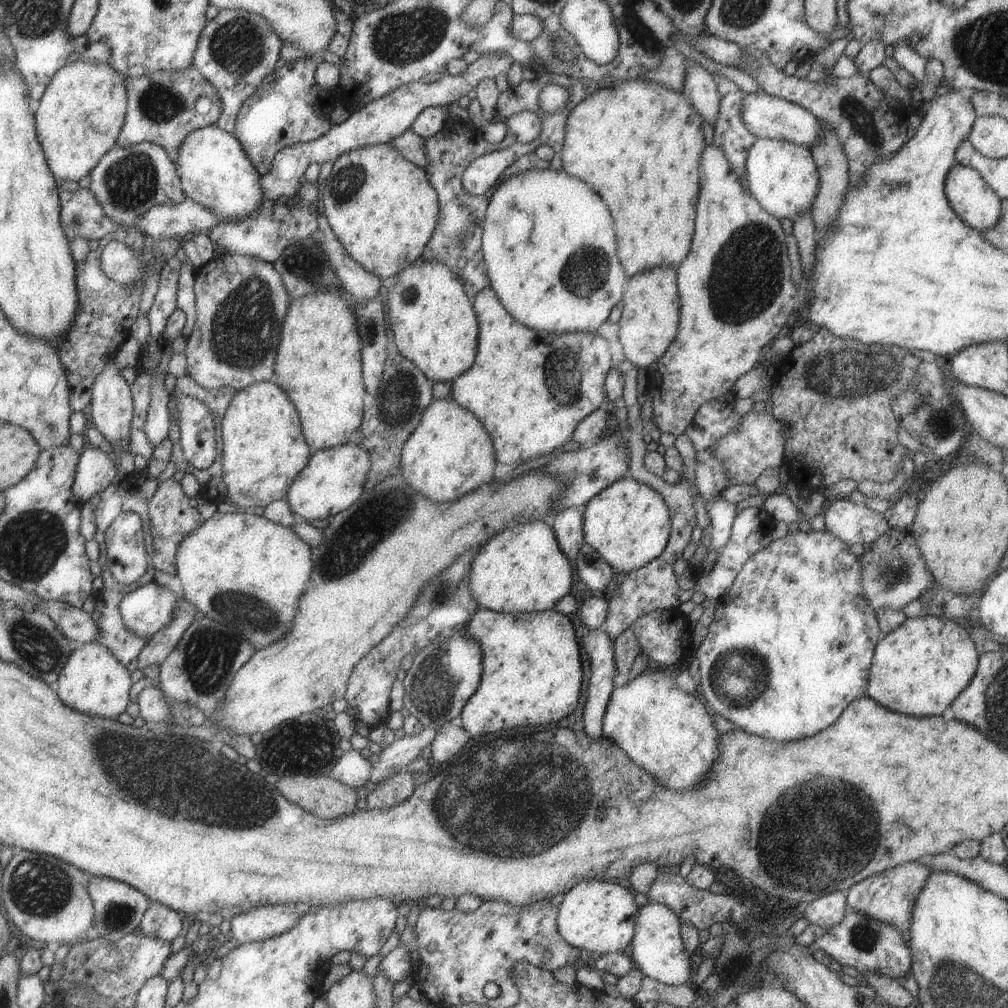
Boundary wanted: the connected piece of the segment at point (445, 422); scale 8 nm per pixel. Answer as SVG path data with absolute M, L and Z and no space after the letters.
M452 397L446 400L434 399L428 405L428 408L423 412L420 424L403 444L401 455L401 472L404 478L416 490L424 492L426 496L430 496L436 502L456 500L462 494L474 490L476 486L492 481L494 479L494 467L498 463L491 436L485 430L480 419L472 411L461 407Z

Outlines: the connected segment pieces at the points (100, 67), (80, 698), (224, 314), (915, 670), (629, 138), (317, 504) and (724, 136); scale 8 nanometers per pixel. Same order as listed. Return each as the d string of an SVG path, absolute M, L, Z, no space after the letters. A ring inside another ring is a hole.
M76 61L56 72L42 98L34 104L37 137L58 184L62 181L78 182L83 176L90 174L100 159L117 144L127 115L128 93L125 80L125 76L112 68L110 63Z
M98 641L83 644L69 656L55 685L60 700L71 709L87 715L117 719L129 705L131 672Z
M219 254L197 269L194 288L197 319L192 334L186 338L187 374L205 389L230 387L239 391L255 382L274 380L280 332L290 296L273 263L255 256Z
M942 615L907 618L876 645L870 669L868 697L887 709L908 716L944 714L976 674L979 645L970 637L967 625Z
M636 77L617 82L608 82L600 85L599 89L589 94L581 100L568 115L565 128L565 141L560 155L563 160L563 170L569 175L575 176L584 182L588 182L608 204L612 218L616 222L616 234L618 234L618 258L630 276L627 289L623 294L624 309L619 320L619 340L623 344L624 356L627 360L635 364L638 368L651 370L655 362L668 350L672 341L676 338L680 322L681 296L677 285L677 266L688 256L692 248L692 238L694 238L694 225L697 217L697 208L700 194L700 156L707 146L704 141L704 131L702 128L703 118L701 114L692 106L689 98L663 84L649 81L644 77Z
M348 442L313 453L308 464L300 471L288 489L286 500L289 507L308 522L330 518L362 496L371 469L369 452L358 443Z
M723 75L714 76L720 93L720 112L712 134L713 142L724 151L732 170L740 179L746 174L747 154L757 136L746 128L741 117L745 92Z

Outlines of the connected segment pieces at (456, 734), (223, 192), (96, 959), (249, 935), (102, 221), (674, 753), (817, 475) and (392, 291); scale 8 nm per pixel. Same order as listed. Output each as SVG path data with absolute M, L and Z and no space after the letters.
M446 722L438 729L432 739L431 762L448 762L454 754L460 752L460 748L470 740L472 735L464 728Z
M215 124L202 127L186 135L178 152L178 176L187 197L214 212L220 212L217 215L226 223L235 223L251 215L252 211L259 211L264 200L261 174L254 168L234 134Z
M128 933L119 941L108 942L92 938L74 943L65 956L64 979L70 984L86 984L101 995L124 998L138 994L144 983L164 970L168 957L172 954L172 943L164 939L153 939L146 935Z
M306 903L254 907L230 918L232 938L251 943L277 937L294 928L310 909Z
M81 187L75 191L59 191L61 200L61 223L66 238L100 240L106 235L116 232L120 227L128 229L124 224L115 223L104 214L102 205L96 200L89 188Z
M652 664L610 695L603 734L658 782L674 790L695 786L719 755L719 732L700 699L678 687L674 671Z
M824 327L818 329L818 332L814 335L812 340L809 340L800 346L795 346L786 356L784 356L781 362L778 363L778 368L776 368L776 375L774 376L776 386L774 386L772 392L770 392L773 400L773 410L771 413L776 420L779 420L781 423L786 423L791 430L792 437L789 440L786 440L785 444L786 460L784 464L788 465L790 478L796 482L800 490L808 489L811 492L814 492L814 490L822 491L825 488L828 488L830 484L834 484L834 482L838 482L845 478L852 478L852 480L856 480L858 483L860 481L889 483L894 478L894 474L902 468L902 460L904 460L904 456L909 456L913 459L914 452L909 451L898 441L897 428L900 427L900 424L893 413L891 402L895 396L898 396L912 385L911 380L915 379L916 369L921 361L922 360L917 357L917 352L911 354L910 350L907 348L896 345L867 345L854 339L834 336Z
M421 257L394 277L383 279L381 284L381 295L389 306L389 327L394 332L394 342L402 356L416 364L435 383L452 382L474 364L480 325L472 299L464 292L463 281L448 266L438 261L426 261Z

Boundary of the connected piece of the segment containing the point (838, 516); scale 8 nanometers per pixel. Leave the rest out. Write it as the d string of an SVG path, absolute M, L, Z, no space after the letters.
M836 499L824 512L825 526L847 545L872 544L888 529L882 513L850 499Z

